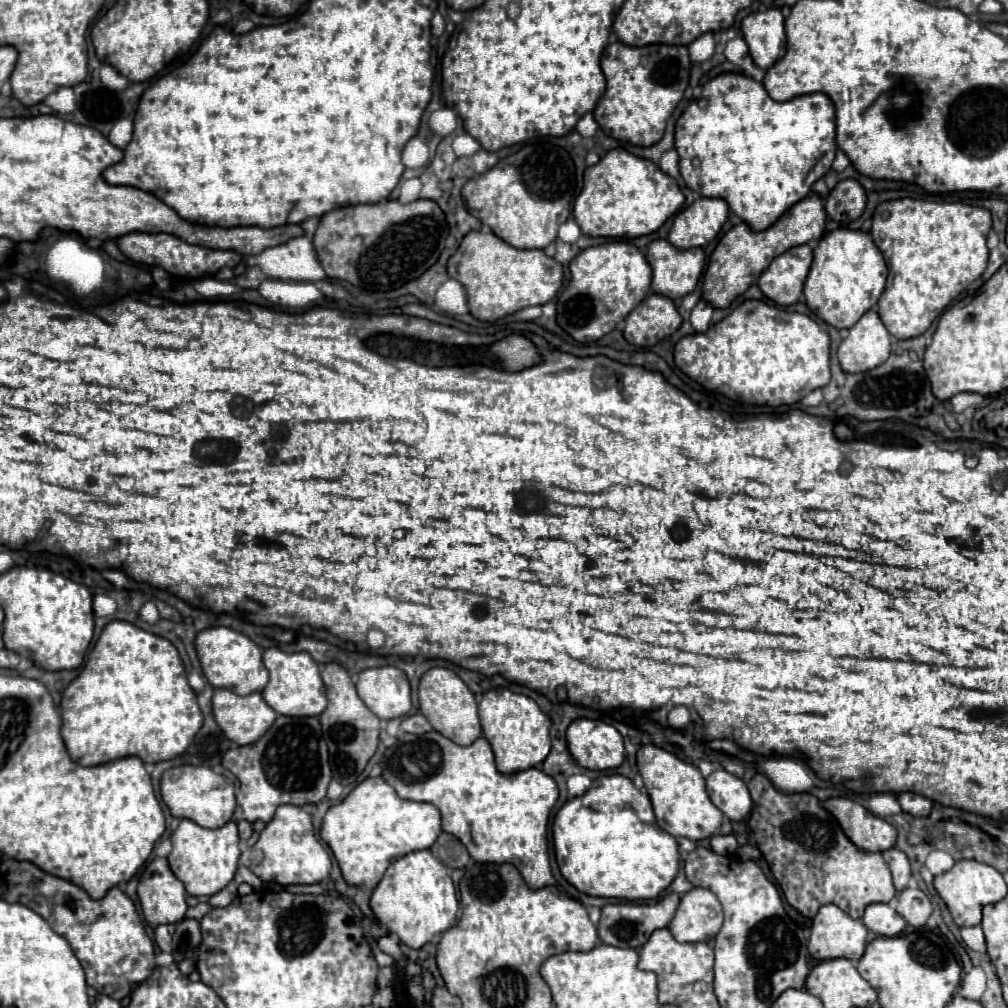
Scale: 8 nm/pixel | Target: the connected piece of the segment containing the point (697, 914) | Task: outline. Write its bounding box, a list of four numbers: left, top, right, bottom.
[668,888,722,942]

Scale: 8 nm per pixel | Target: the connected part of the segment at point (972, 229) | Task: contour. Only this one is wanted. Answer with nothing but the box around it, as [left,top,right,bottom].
[870,198,992,340]

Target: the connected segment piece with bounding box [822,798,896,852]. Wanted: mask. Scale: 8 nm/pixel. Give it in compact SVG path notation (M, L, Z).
M830 798L822 802L838 820L844 834L860 848L870 852L884 852L894 846L896 830L886 820L874 816L862 804L850 798Z

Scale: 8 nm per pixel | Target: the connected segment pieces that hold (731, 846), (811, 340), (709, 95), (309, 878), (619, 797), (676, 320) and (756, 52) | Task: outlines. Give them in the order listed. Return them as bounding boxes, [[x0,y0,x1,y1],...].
[[710,834,738,854],[674,300,830,408],[676,72,836,232],[240,806,330,884],[552,774,680,900],[624,294,682,346],[742,8,786,70]]

